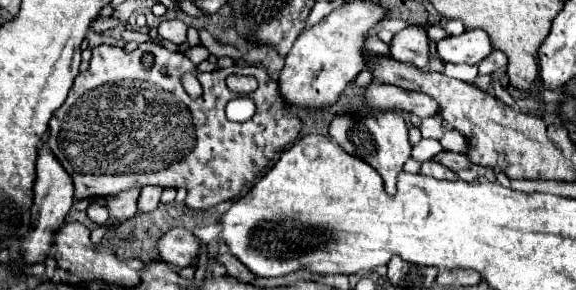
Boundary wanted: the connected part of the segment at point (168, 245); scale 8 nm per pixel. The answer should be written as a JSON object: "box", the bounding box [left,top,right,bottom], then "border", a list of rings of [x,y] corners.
{"box":[159,228,201,268],"border":[[[173,228],[159,240],[159,254],[165,262],[175,264],[177,268],[185,268],[197,262],[201,250],[199,238],[185,230],[185,228]]]}

